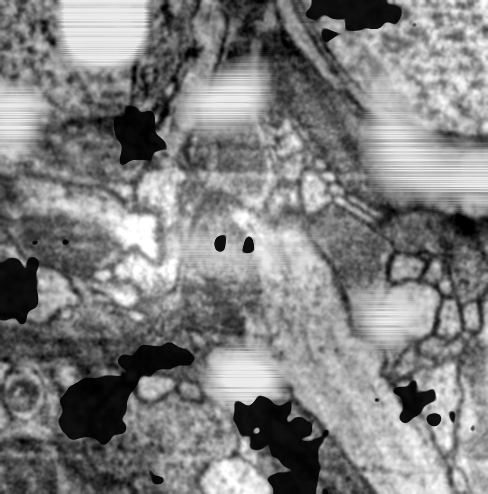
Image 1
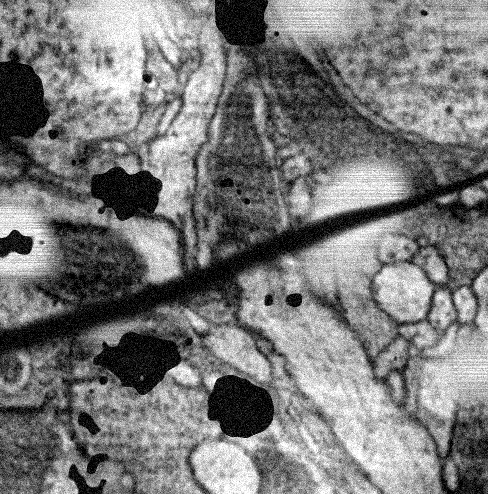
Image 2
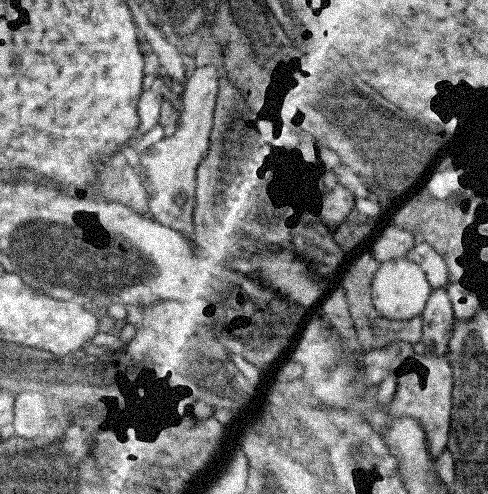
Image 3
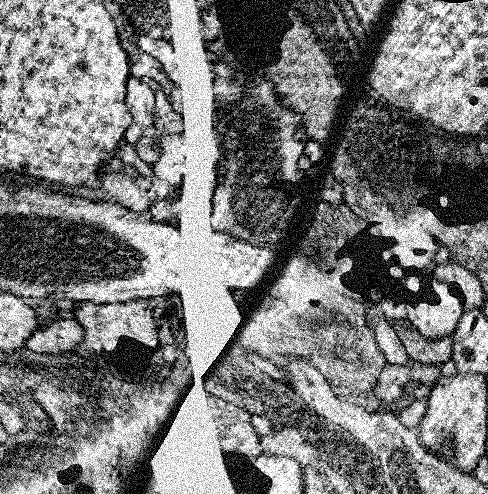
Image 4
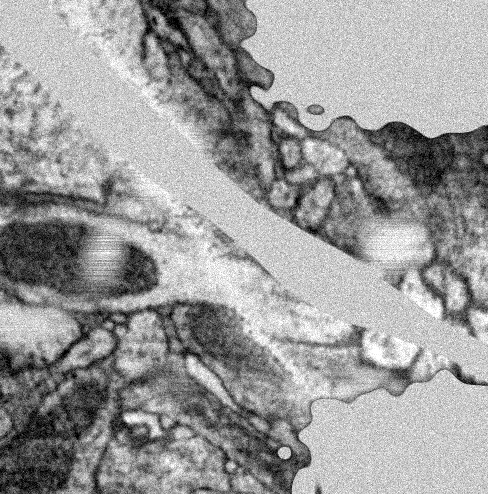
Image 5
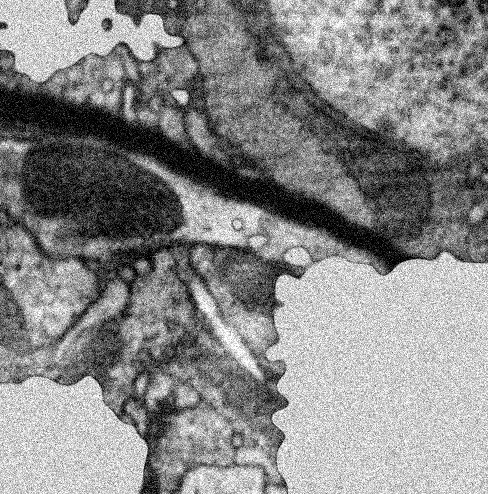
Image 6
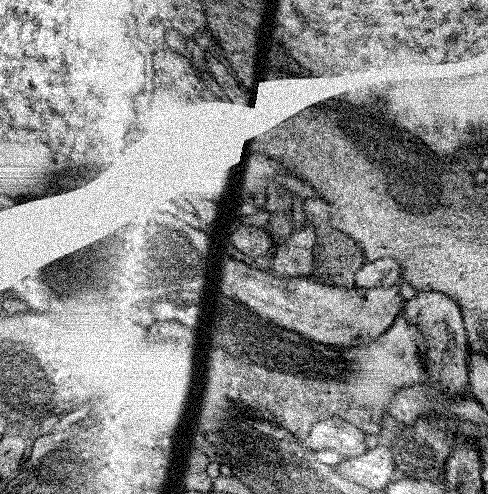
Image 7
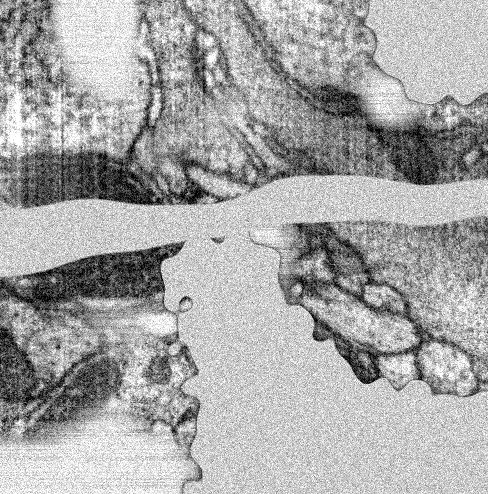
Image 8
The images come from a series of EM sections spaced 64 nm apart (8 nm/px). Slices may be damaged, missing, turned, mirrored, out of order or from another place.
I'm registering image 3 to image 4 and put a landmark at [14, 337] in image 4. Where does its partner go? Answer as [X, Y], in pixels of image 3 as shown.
[72, 347]

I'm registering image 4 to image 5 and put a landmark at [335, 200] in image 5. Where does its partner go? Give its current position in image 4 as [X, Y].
[320, 216]

